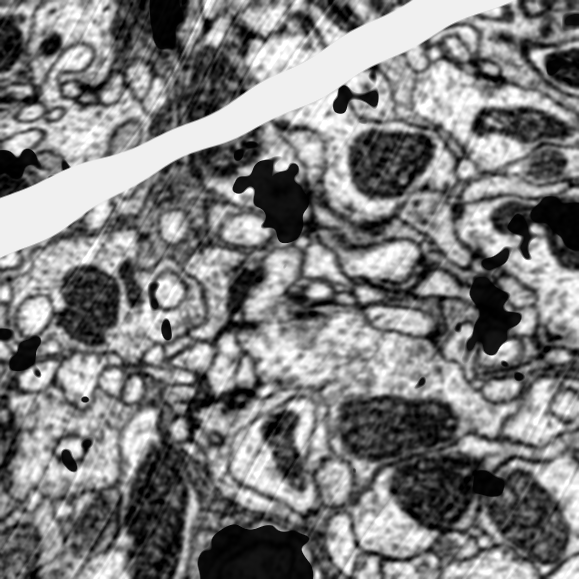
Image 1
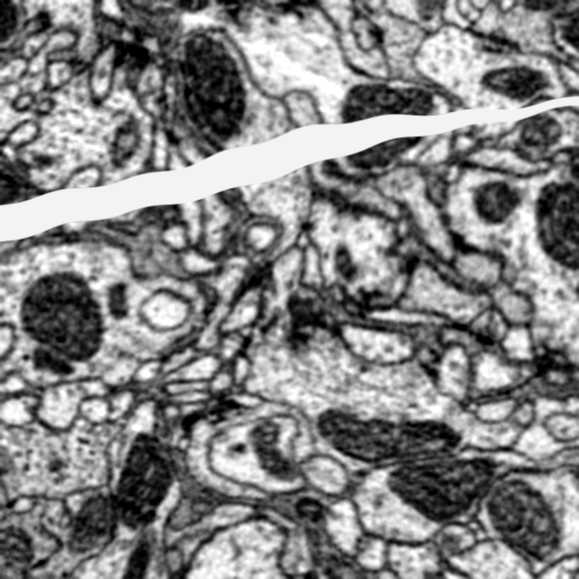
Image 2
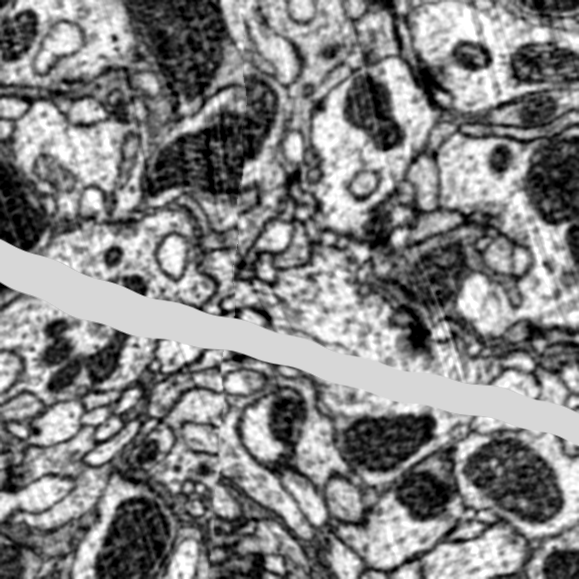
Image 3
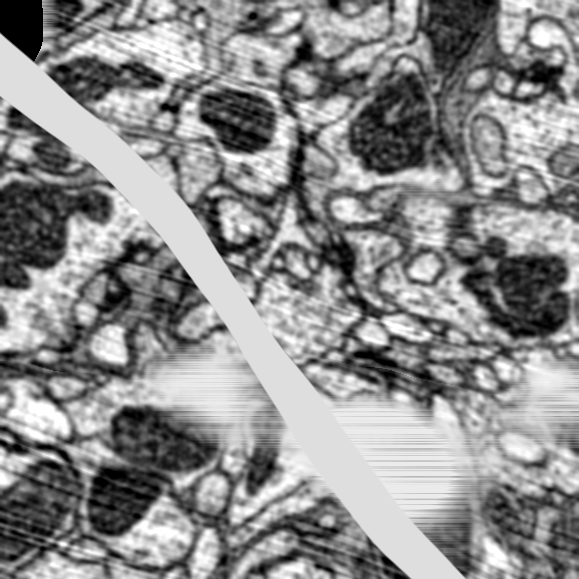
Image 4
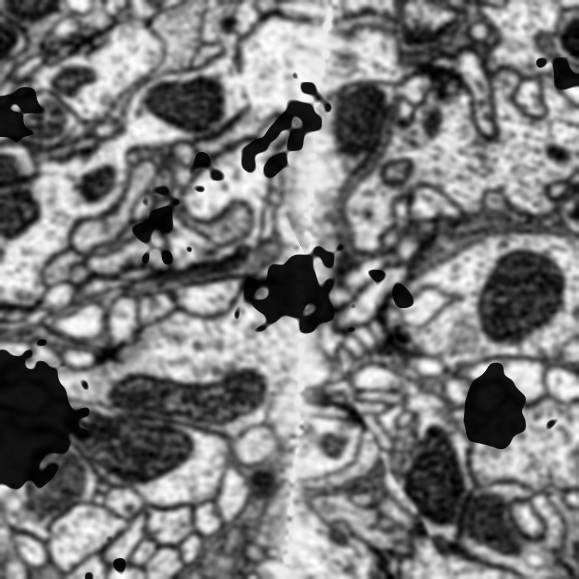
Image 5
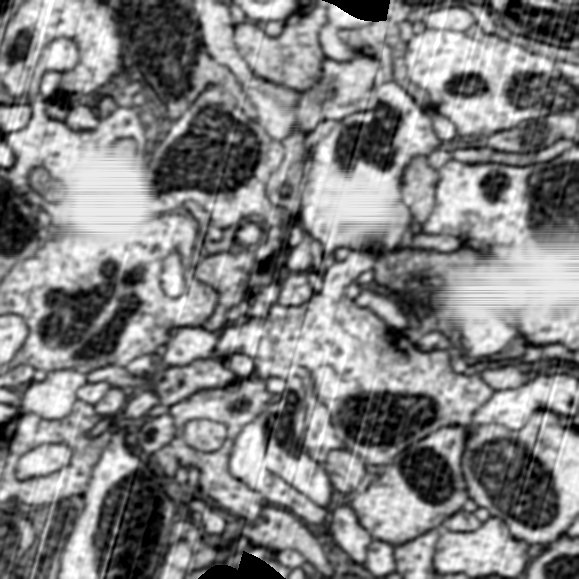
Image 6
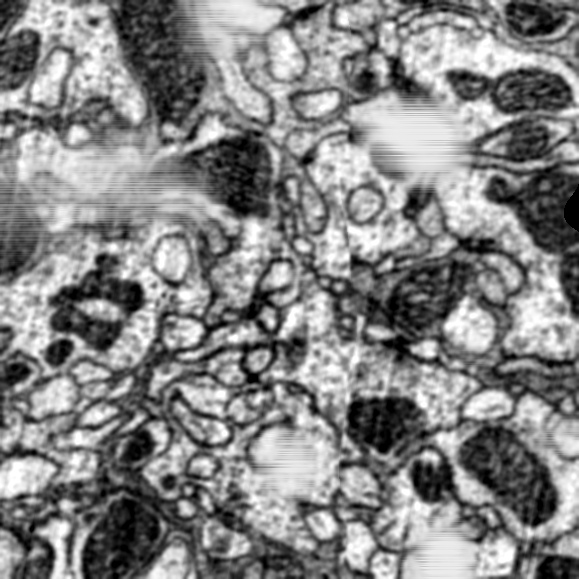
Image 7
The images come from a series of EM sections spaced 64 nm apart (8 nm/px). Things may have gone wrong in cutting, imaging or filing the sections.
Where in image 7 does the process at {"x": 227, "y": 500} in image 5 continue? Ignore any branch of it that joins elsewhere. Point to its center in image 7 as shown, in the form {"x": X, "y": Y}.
{"x": 357, "y": 544}

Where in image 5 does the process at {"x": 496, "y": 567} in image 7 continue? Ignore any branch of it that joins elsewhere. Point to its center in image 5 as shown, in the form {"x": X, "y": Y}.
{"x": 84, "y": 531}

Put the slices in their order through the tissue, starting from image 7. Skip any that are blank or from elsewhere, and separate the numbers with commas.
7, 3, 6, 4, 1, 2, 5

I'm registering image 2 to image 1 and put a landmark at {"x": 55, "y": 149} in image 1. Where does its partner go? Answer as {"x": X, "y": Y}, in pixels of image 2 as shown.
{"x": 50, "y": 146}

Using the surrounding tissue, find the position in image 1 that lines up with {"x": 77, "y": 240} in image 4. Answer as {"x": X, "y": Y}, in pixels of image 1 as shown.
{"x": 534, "y": 249}

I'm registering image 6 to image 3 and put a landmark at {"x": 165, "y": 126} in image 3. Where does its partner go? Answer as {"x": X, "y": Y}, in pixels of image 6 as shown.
{"x": 155, "y": 137}

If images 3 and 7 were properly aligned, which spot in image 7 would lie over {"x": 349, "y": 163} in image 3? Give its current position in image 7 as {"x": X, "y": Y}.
{"x": 348, "y": 182}

